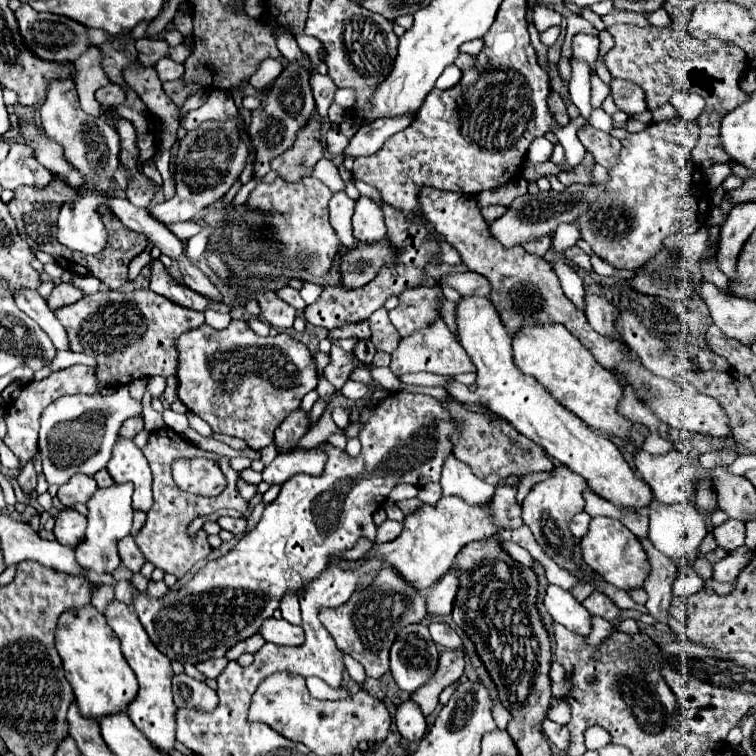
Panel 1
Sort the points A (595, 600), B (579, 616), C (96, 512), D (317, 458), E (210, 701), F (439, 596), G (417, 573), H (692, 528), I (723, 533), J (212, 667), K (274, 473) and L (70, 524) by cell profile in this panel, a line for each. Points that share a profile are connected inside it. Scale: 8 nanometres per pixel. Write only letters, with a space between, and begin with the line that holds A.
A
B
C
D K
E
F
G
H
I
J
L

